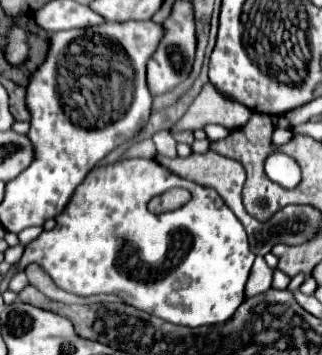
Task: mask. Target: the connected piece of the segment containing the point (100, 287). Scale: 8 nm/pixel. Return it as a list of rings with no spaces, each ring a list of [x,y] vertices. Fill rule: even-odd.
[[[131,158],[91,170],[83,184],[73,192],[65,212],[61,212],[55,222],[57,226],[53,230],[41,232],[37,240],[25,246],[19,268],[25,270],[31,262],[37,262],[65,292],[77,296],[117,294],[129,306],[149,312],[165,322],[189,328],[221,324],[229,320],[245,300],[245,284],[255,254],[249,250],[243,224],[213,188],[177,176],[175,172],[157,164],[155,158]],[[175,186],[187,188],[191,192],[191,200],[177,210],[151,214],[147,210],[147,202]]]

